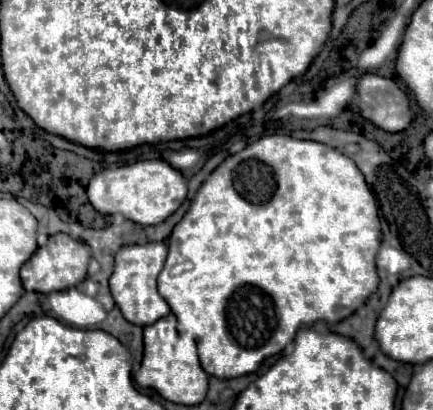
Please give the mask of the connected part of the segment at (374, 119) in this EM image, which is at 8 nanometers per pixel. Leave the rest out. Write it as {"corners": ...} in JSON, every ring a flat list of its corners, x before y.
{"corners":[[365,73,357,83,357,97,361,115,379,129,397,133,409,127,409,99,407,93,393,79]]}

